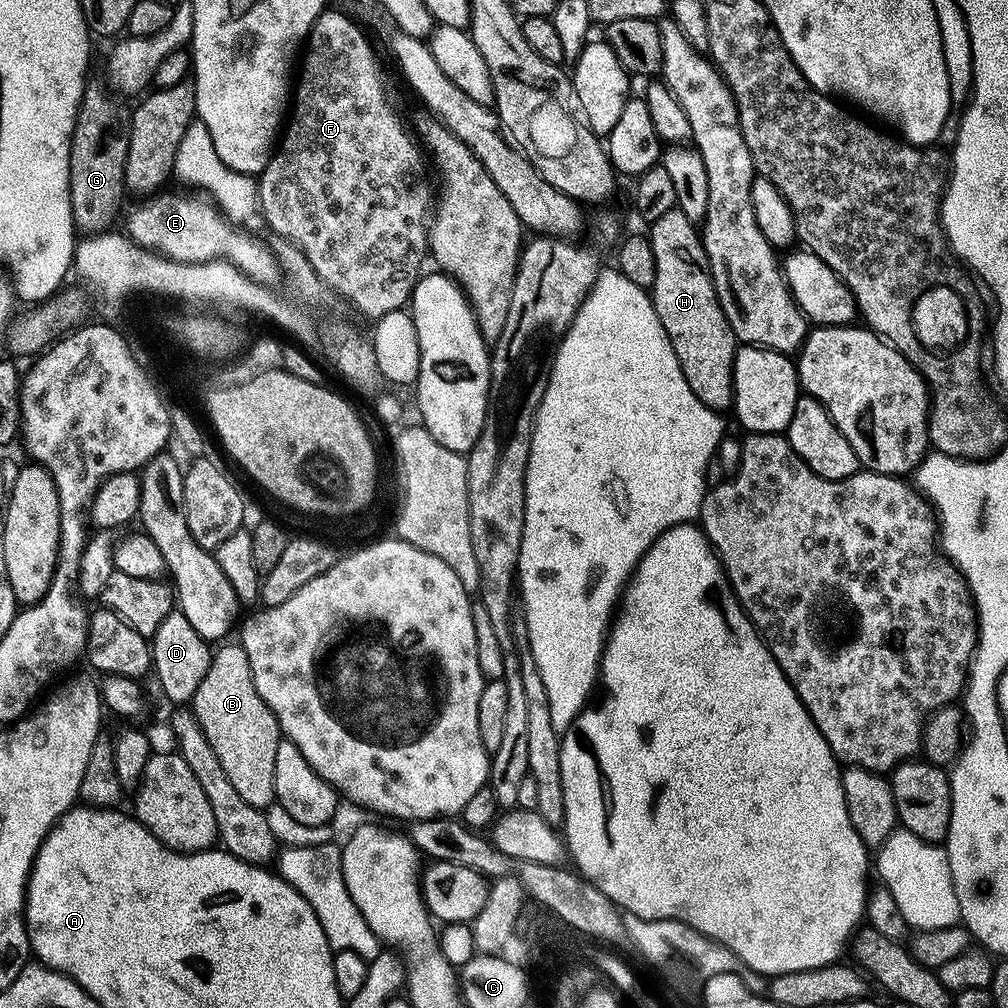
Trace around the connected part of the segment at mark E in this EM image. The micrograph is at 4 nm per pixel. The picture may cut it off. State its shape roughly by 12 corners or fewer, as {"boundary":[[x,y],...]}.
{"boundary":[[161,191],[128,216],[134,244],[170,260],[221,258],[275,285],[275,251],[207,196]]}

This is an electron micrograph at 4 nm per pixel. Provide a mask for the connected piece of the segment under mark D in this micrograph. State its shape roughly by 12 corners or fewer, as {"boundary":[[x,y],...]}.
{"boundary":[[166,614],[150,638],[152,672],[172,706],[187,705],[213,645],[186,614]]}

